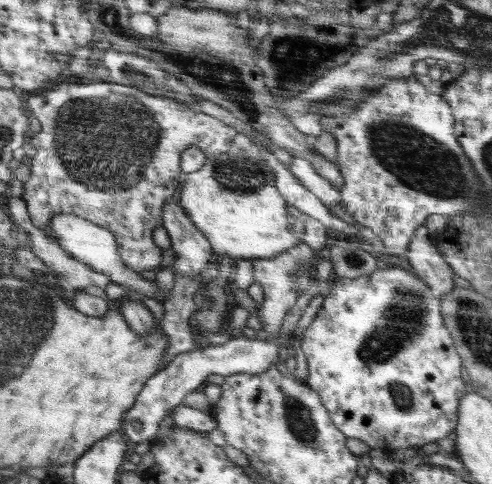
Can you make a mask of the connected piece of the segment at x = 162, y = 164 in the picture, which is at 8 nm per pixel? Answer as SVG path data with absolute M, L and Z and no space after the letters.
M108 80L106 82L90 82L90 84L63 82L59 86L29 94L26 101L29 102L32 116L40 122L42 128L40 132L36 132L30 138L30 143L36 149L36 154L31 157L30 166L32 167L30 169L30 176L23 186L24 192L21 195L21 199L26 202L32 223L36 228L44 231L46 236L51 238L51 240L58 240L56 236L52 239L52 234L49 233L49 222L52 222L54 213L72 213L85 218L89 222L96 223L97 226L105 227L106 230L112 231L114 237L116 237L115 241L116 245L118 245L120 259L126 263L126 267L137 270L139 273L144 270L158 268L162 264L163 249L154 243L152 233L158 226L162 225L162 205L168 199L172 199L176 187L184 177L184 173L180 168L182 151L190 145L198 145L204 153L214 157L214 155L228 151L232 147L232 142L237 134L236 129L232 128L229 124L219 121L213 116L208 116L208 114L204 114L204 112L200 112L199 110L194 111L190 106L186 106L186 104L180 104L180 102L170 100L170 98L144 94L144 92L140 92L136 88L116 83L112 84Z

